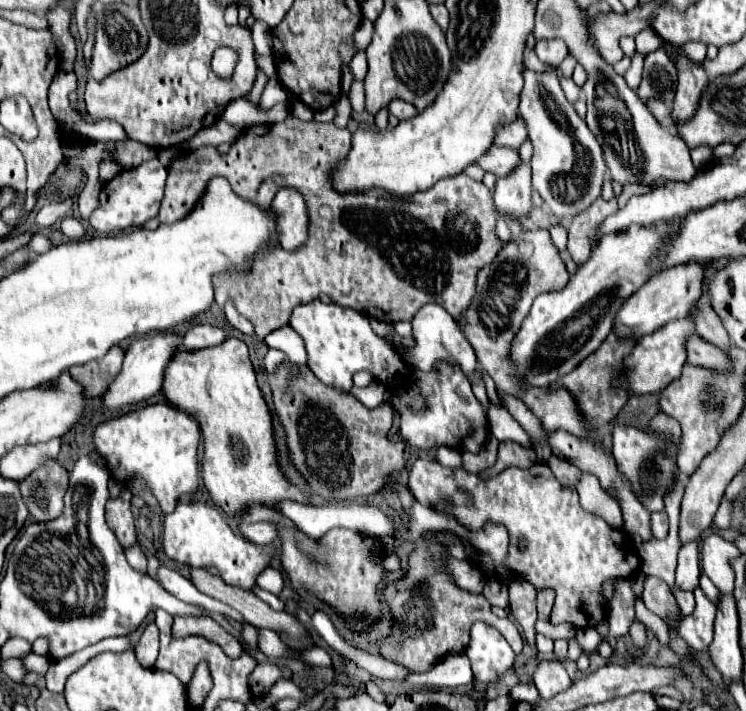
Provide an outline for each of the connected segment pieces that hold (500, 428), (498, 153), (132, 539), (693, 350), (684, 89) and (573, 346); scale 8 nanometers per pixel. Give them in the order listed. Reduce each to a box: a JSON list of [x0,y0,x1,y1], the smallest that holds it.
[[488,401,530,443],[474,147,520,177],[106,489,136,549],[686,335,726,367],[670,47,708,123],[510,223,678,389]]

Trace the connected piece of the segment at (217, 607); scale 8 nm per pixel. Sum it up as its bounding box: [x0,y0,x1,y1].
[156,567,246,623]

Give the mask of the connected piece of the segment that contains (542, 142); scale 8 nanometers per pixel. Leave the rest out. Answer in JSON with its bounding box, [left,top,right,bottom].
[518,69,606,217]

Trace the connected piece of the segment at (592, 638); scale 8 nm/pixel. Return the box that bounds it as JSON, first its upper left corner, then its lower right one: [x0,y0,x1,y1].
[576,629,602,653]

